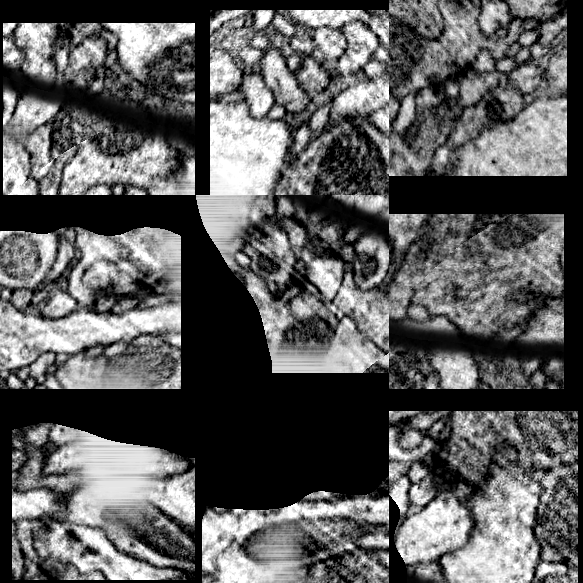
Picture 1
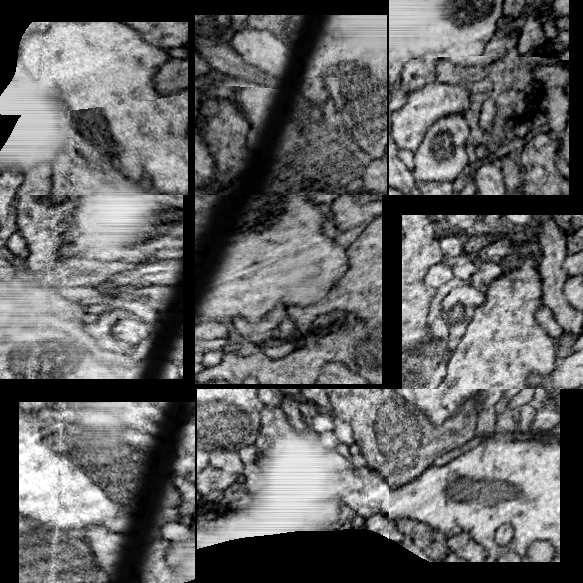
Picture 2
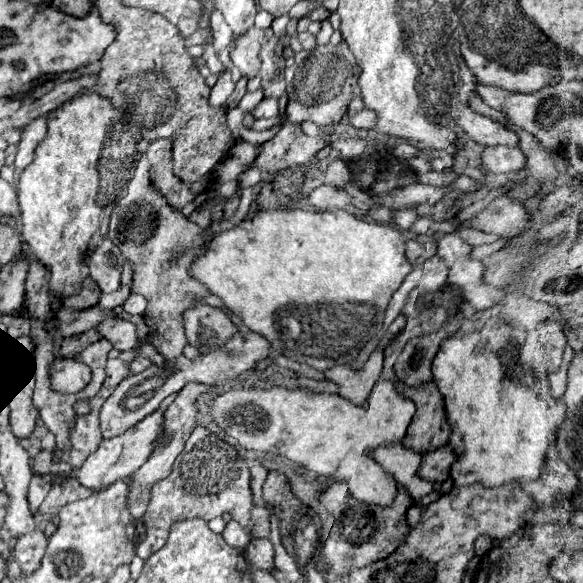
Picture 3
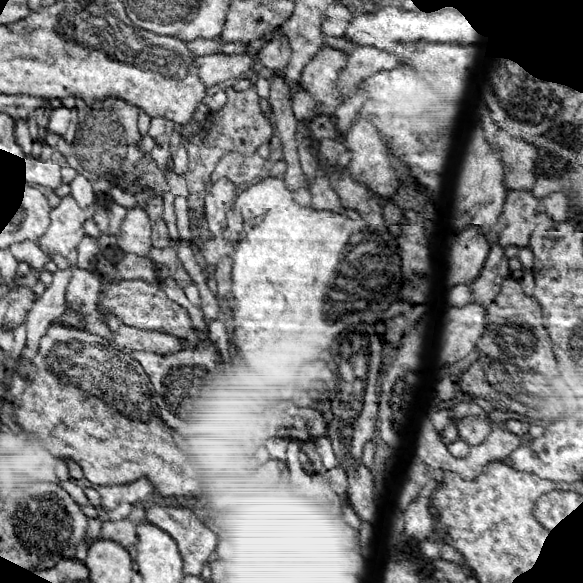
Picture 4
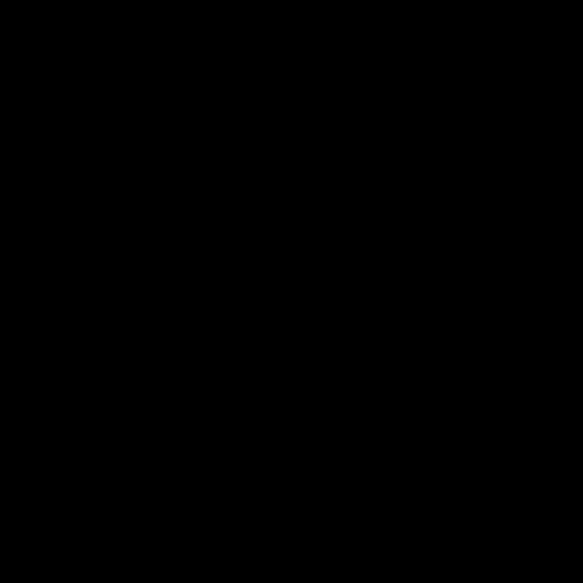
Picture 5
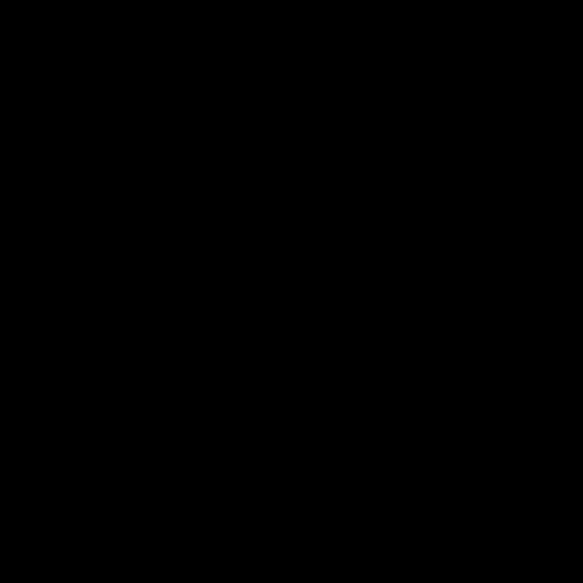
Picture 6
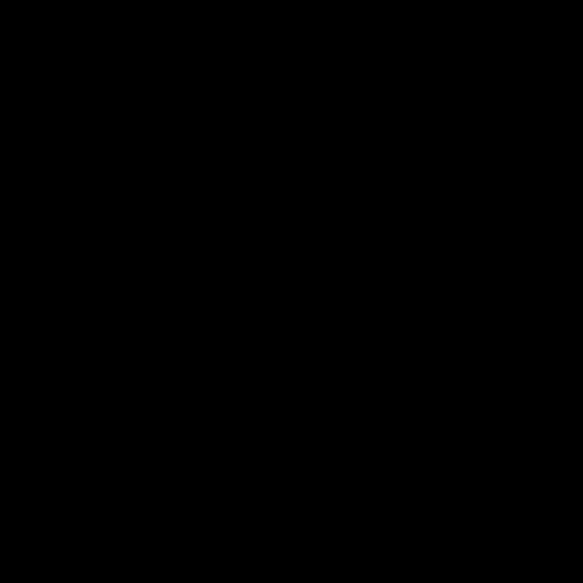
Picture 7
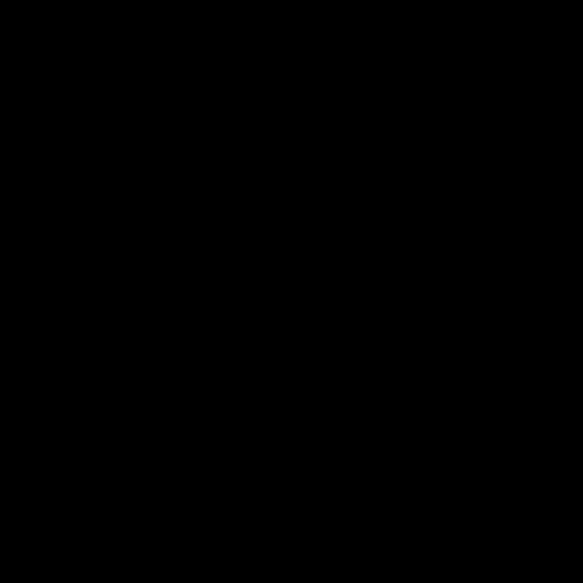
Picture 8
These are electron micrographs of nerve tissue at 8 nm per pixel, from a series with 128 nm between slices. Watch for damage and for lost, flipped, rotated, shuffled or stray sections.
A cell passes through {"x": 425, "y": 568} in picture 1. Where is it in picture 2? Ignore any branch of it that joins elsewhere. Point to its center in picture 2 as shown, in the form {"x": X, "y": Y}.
{"x": 545, "y": 317}

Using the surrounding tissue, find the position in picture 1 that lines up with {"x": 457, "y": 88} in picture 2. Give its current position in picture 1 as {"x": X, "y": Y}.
{"x": 359, "y": 312}

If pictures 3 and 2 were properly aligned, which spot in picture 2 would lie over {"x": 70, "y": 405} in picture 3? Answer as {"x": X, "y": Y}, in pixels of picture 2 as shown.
{"x": 493, "y": 163}

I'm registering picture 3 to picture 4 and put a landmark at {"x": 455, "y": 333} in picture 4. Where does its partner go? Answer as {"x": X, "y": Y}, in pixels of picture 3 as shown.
{"x": 335, "y": 494}

